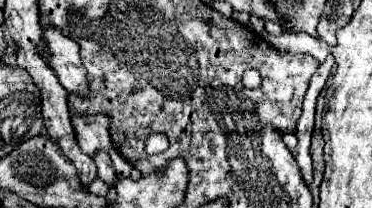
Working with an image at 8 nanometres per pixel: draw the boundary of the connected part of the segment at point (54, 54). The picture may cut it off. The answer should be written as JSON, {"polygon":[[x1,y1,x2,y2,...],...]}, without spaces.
{"polygon":[[47,27,43,37,49,49,47,63,55,71,59,83,69,93,85,95,85,67,81,67,77,43,67,39,57,27]]}

